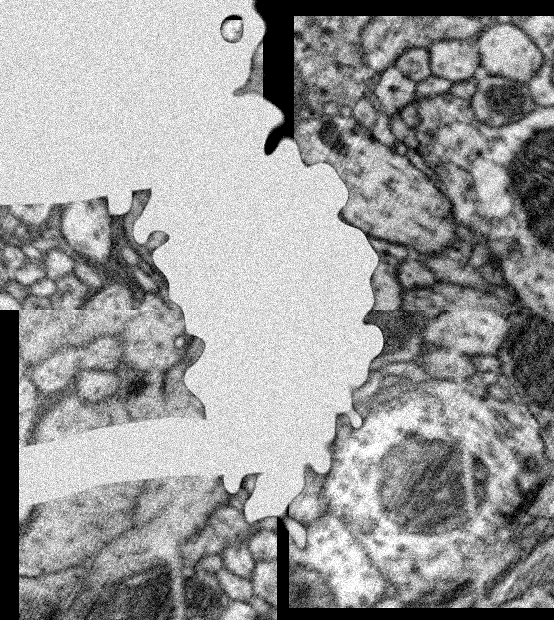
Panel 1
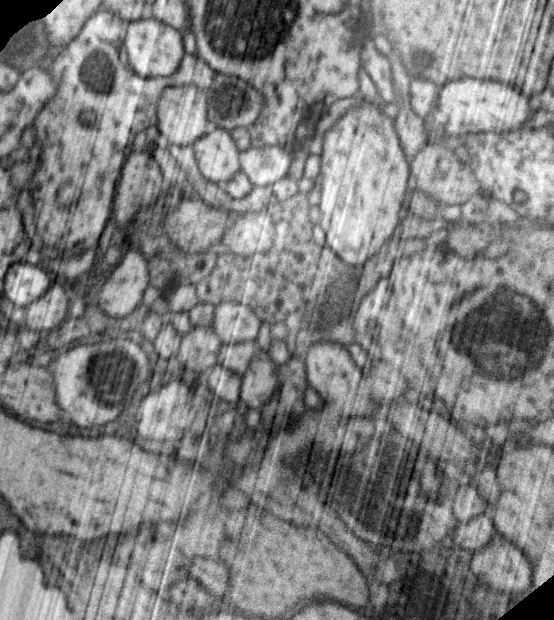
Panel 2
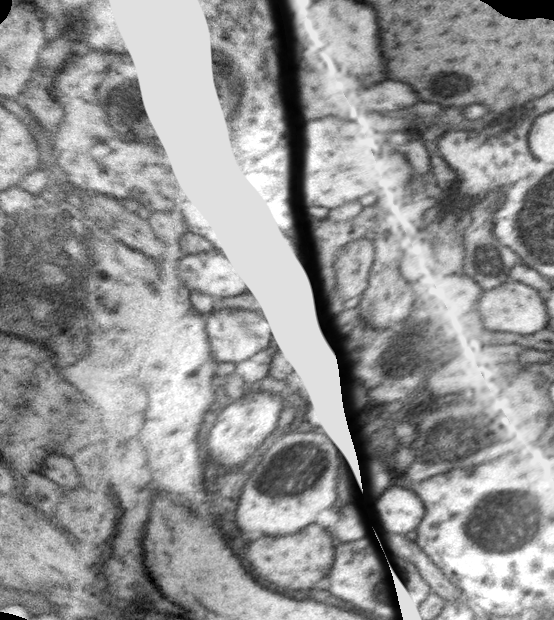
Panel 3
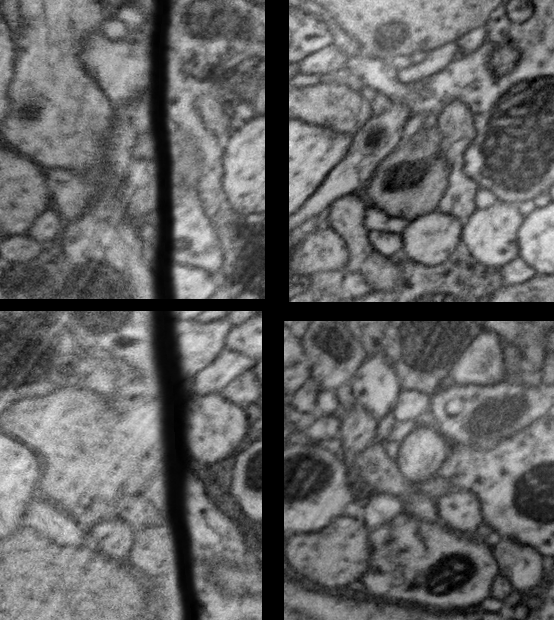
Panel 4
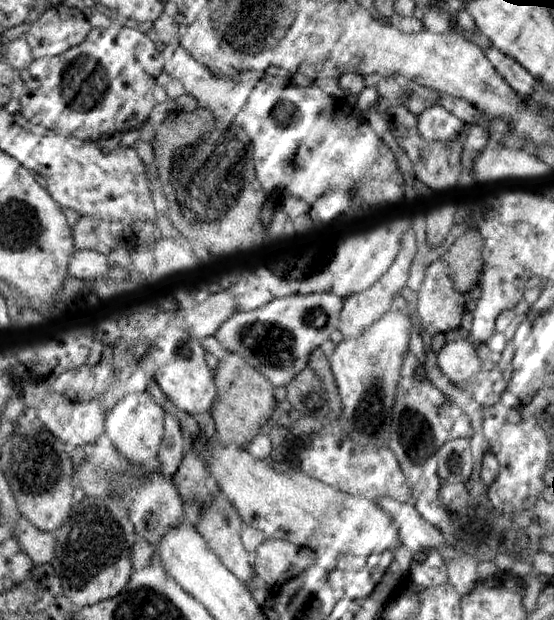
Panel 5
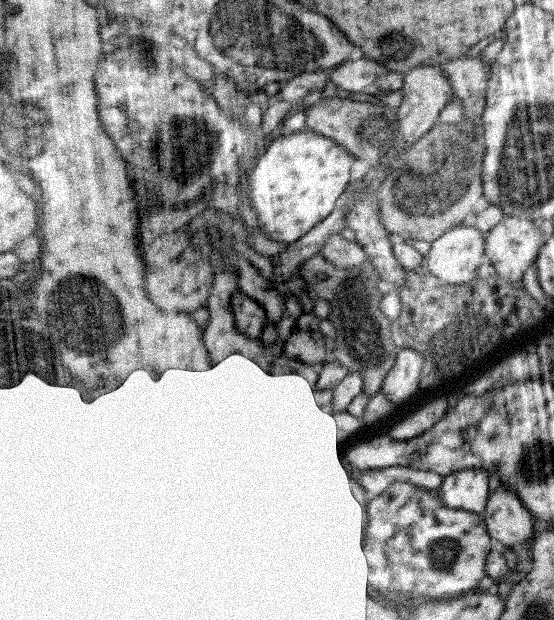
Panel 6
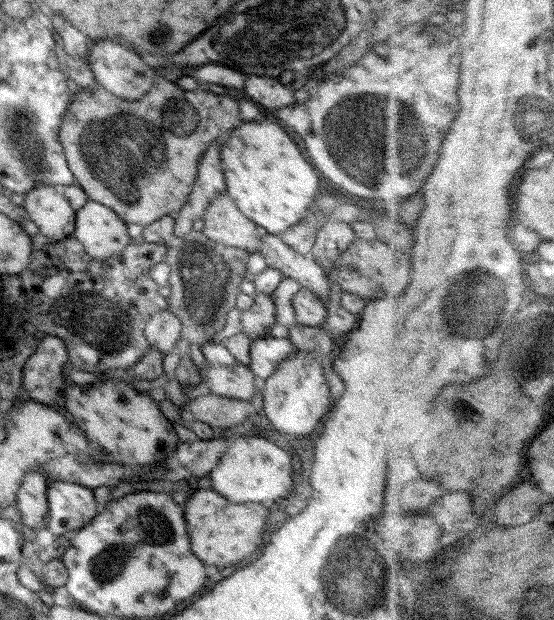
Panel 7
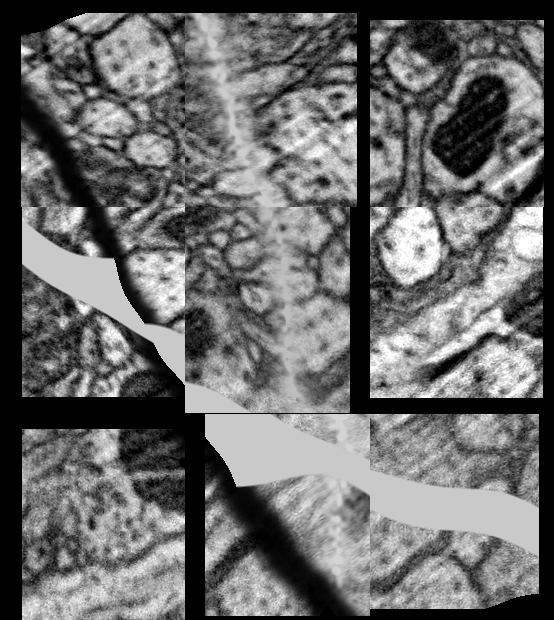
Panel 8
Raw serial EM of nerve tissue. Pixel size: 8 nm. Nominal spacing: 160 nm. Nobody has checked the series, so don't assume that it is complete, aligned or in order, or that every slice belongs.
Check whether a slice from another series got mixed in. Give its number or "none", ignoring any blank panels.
5

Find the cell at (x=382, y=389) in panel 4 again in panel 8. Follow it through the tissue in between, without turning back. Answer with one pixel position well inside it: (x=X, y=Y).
(x=232, y=183)

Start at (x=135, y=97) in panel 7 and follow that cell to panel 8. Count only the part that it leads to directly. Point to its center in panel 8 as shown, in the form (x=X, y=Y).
(x=33, y=162)

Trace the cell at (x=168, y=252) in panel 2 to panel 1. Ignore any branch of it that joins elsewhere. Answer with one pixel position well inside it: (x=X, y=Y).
(x=70, y=294)

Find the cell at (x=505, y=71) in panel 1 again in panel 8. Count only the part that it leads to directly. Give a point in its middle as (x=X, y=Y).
(x=104, y=117)

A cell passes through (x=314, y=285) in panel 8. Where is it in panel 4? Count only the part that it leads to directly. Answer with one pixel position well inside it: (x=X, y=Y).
(x=228, y=366)

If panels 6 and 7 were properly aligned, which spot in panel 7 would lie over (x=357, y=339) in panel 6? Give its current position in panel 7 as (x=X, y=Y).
(x=208, y=319)

